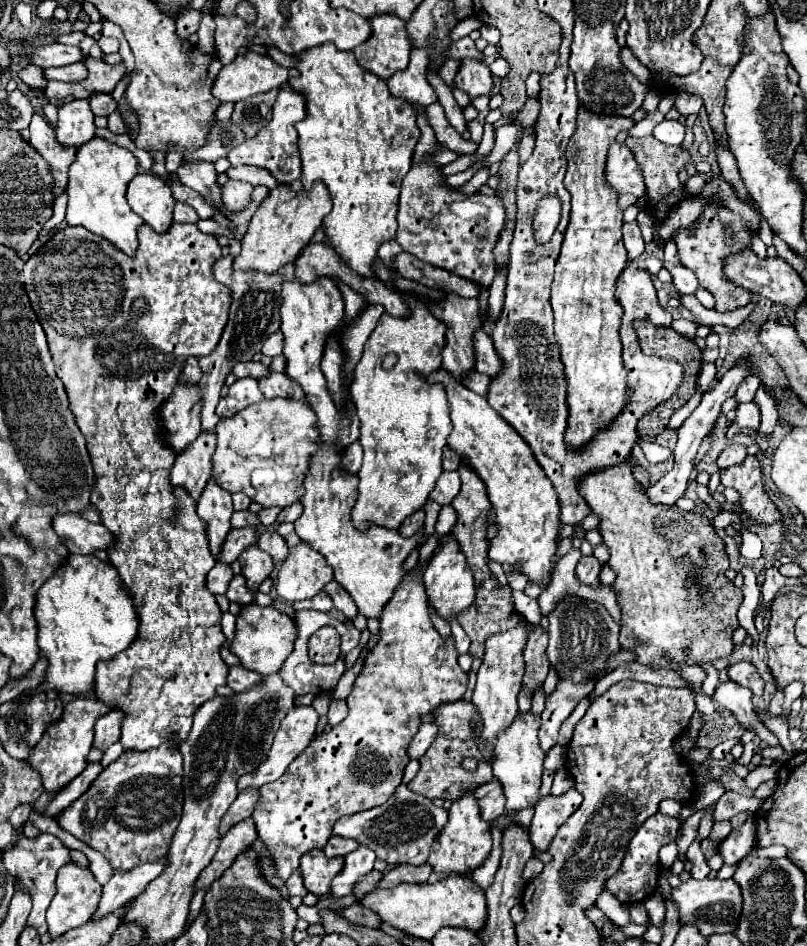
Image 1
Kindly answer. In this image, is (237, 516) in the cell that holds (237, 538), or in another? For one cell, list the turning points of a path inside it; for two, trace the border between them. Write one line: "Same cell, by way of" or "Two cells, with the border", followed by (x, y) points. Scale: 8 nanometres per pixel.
Two cells, with the border (233, 528), (239, 529), (247, 526), (257, 526)

